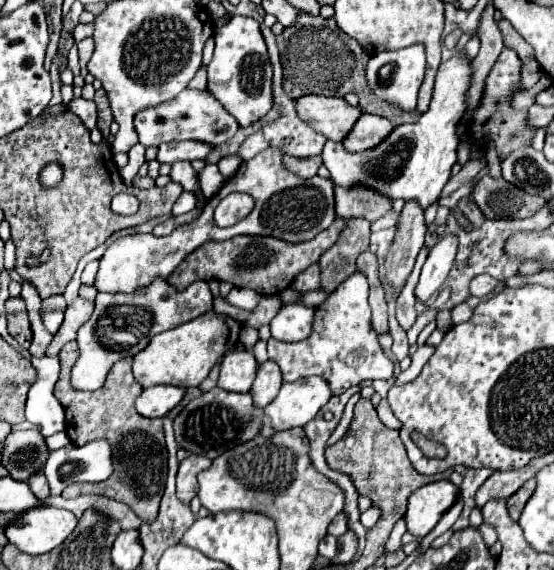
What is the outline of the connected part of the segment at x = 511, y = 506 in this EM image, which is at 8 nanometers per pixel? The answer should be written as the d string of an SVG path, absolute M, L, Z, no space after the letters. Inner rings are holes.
M532 478L532 480L528 480L516 494L512 494L512 496L506 500L506 502L508 502L508 512L510 512L510 516L512 516L514 520L520 518L520 512L522 512L522 508L526 506L528 498L532 496L534 488L536 488L536 480Z

